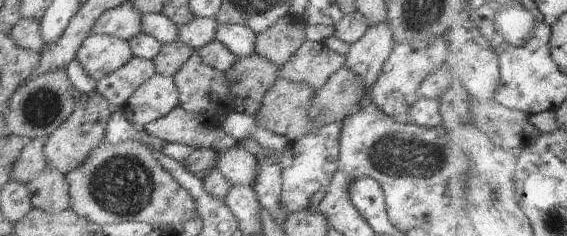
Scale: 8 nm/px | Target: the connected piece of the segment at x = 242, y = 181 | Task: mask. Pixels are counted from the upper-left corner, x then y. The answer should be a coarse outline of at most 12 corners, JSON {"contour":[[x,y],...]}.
{"contour":[[239,144],[217,154],[231,186],[254,186],[256,158]]}

